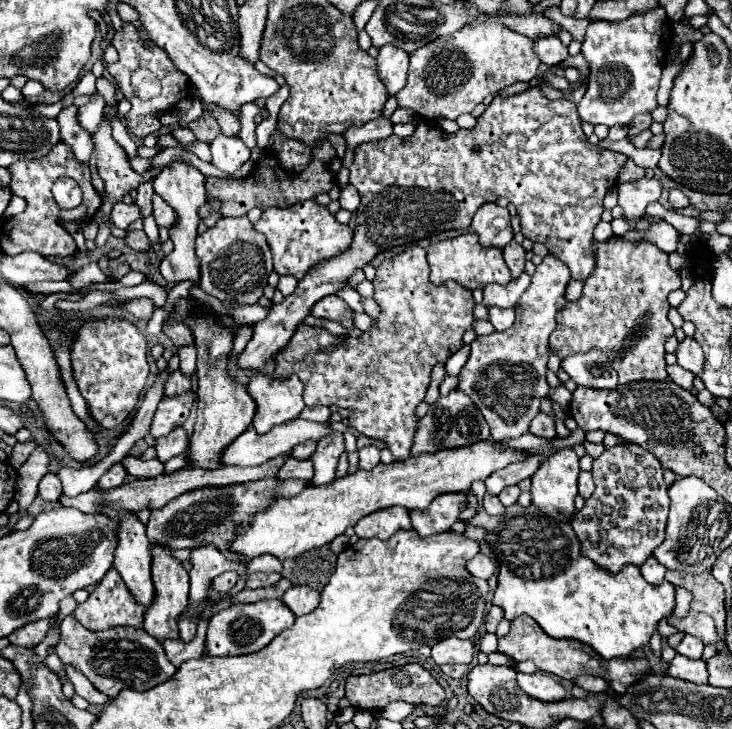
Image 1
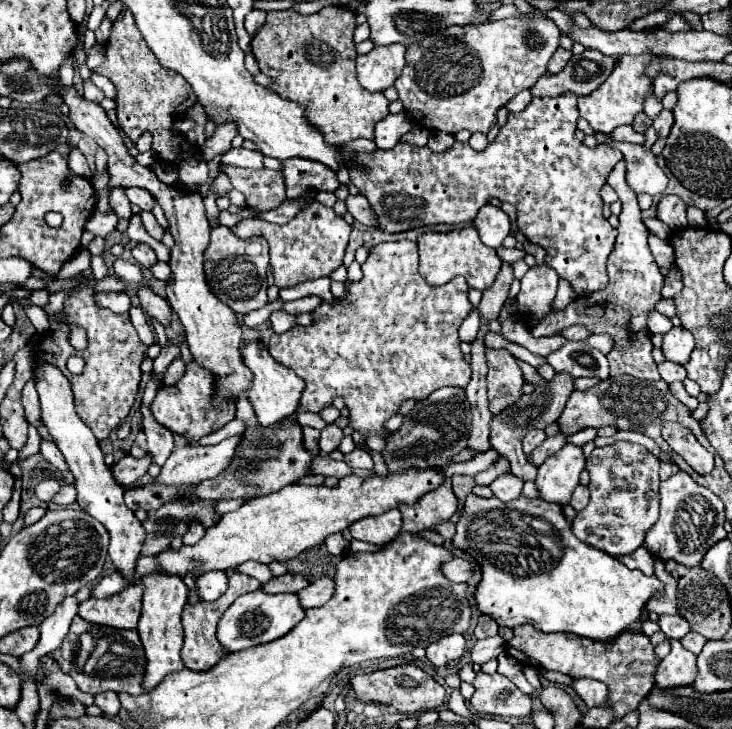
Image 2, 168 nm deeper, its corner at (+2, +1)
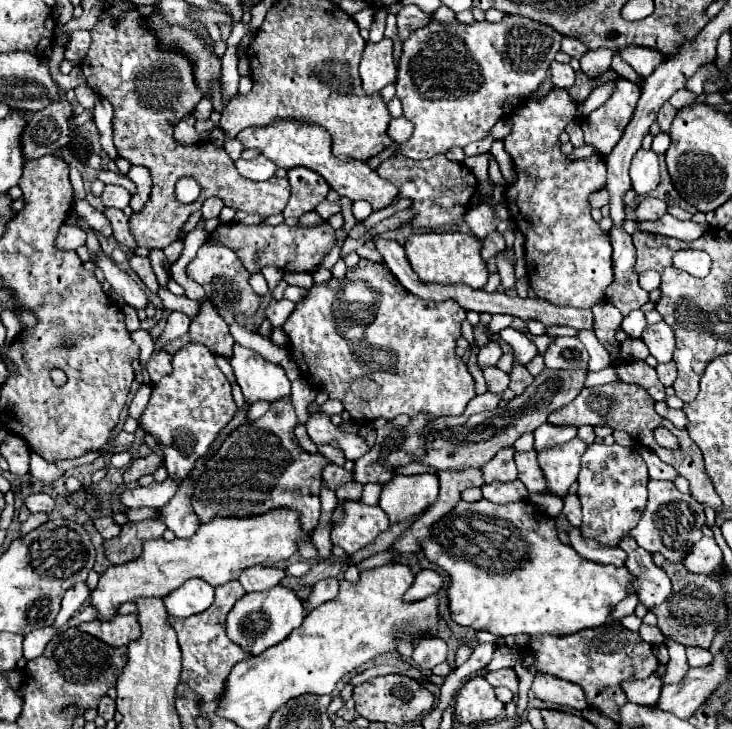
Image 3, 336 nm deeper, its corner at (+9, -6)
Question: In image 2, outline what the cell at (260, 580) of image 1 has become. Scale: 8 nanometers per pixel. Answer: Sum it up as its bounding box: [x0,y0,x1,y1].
[181,573,261,671]

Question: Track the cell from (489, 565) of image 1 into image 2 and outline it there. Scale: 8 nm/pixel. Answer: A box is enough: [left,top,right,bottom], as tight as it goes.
[441,559,471,583]

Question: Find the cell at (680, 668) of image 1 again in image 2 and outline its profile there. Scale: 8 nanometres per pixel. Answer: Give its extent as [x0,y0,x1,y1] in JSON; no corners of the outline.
[655,639,697,689]

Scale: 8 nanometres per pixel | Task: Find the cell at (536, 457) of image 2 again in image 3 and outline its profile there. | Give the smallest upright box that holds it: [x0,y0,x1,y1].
[534,424,576,452]

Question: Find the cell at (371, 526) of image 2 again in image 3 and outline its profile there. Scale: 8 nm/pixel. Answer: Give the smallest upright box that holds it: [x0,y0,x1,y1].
[332,502,390,554]

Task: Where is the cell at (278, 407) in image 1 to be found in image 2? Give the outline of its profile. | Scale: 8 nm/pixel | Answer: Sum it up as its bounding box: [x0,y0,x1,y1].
[243,341,305,425]

